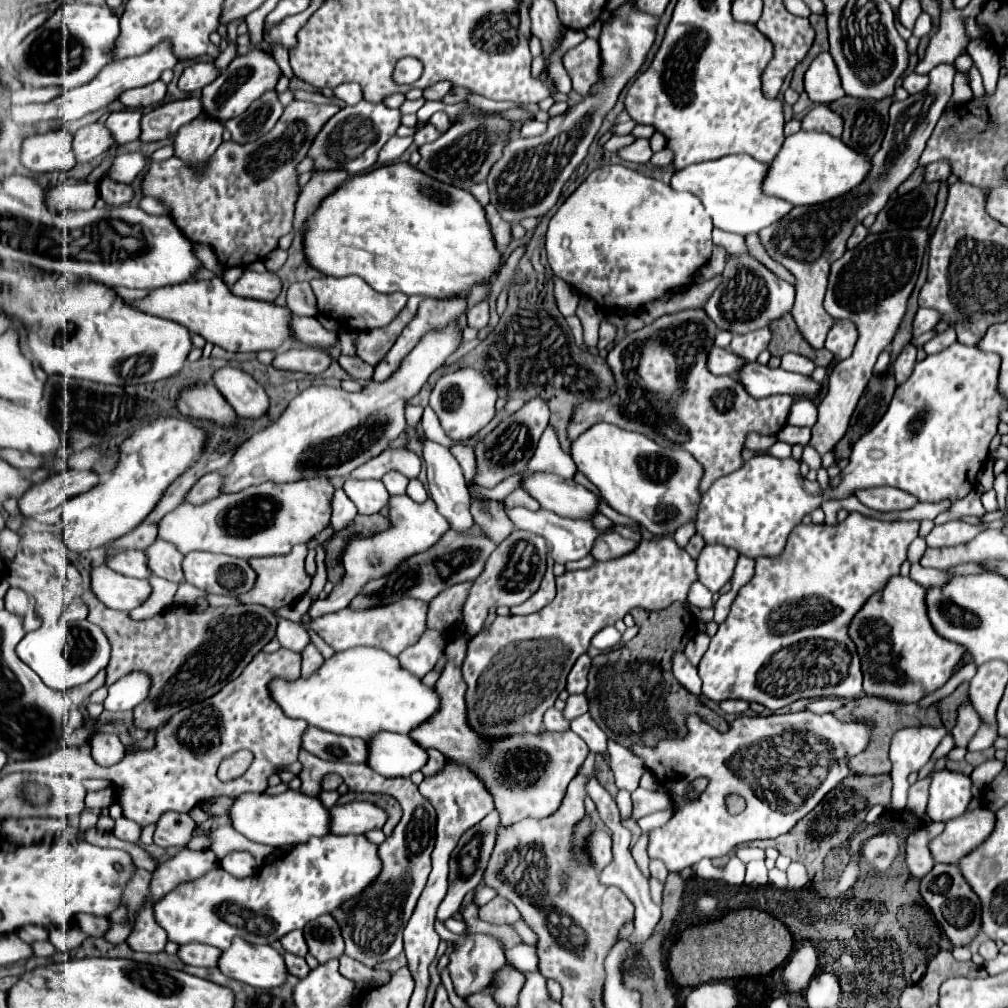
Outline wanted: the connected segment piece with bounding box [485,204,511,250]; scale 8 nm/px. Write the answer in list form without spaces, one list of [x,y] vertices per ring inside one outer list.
[[[493,204],[485,206],[485,218],[487,218],[491,234],[495,238],[497,250],[503,250],[511,242],[511,224],[505,222],[505,220],[501,220],[501,216],[497,214],[497,208]]]

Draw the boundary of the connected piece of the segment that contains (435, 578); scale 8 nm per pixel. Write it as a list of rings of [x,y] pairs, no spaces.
[[[473,526],[473,534],[469,534],[469,538],[461,538],[461,534],[453,534],[449,530],[435,546],[405,560],[391,576],[369,582],[349,606],[355,610],[363,610],[369,606],[391,604],[401,598],[419,598],[423,602],[429,602],[449,586],[455,586],[465,580],[475,580],[477,574],[481,574],[481,570],[485,568],[485,562],[495,548],[497,544],[491,538],[485,538],[479,526]]]

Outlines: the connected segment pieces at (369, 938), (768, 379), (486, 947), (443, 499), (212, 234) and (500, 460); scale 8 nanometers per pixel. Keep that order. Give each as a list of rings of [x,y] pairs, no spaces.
[[[301,750],[299,762],[303,770],[299,772],[301,790],[305,794],[317,796],[321,792],[321,780],[325,774],[335,772],[339,774],[349,790],[353,792],[383,792],[393,796],[401,808],[403,818],[393,830],[393,834],[379,846],[379,856],[383,862],[383,872],[379,878],[355,900],[345,902],[341,910],[335,910],[333,916],[337,918],[343,938],[345,938],[345,954],[357,958],[367,966],[375,966],[377,962],[391,960],[403,952],[403,930],[415,910],[415,904],[425,888],[427,876],[431,872],[431,852],[435,846],[435,808],[429,800],[421,796],[417,786],[409,778],[385,778],[373,772],[367,764],[339,764],[339,762],[323,762],[321,758]]]
[[[747,362],[741,372],[735,374],[735,378],[749,390],[753,398],[765,398],[773,394],[805,394],[811,398],[821,384],[813,382],[809,376],[785,372],[781,368],[769,368],[759,362]]]
[[[455,936],[455,952],[449,956],[449,972],[453,980],[455,994],[461,996],[463,1000],[475,992],[483,992],[497,970],[503,968],[505,958],[503,958],[503,948],[499,946],[499,940],[493,936]]]
[[[425,440],[423,442],[423,462],[427,466],[429,494],[435,500],[437,510],[449,520],[449,524],[451,524],[453,530],[467,532],[473,526],[473,518],[471,518],[471,512],[469,512],[469,502],[471,500],[469,500],[467,482],[463,478],[463,472],[461,472],[459,462],[455,460],[455,456],[451,454],[449,448],[445,448],[445,446],[437,444],[437,442],[431,442],[431,440]]]
[[[291,102],[289,106],[285,106],[285,112],[281,114],[273,130],[265,134],[265,140],[247,144],[237,144],[233,140],[223,142],[211,156],[203,174],[193,172],[177,158],[149,164],[141,178],[141,192],[143,196],[153,196],[161,200],[167,208],[167,214],[177,224],[177,228],[191,242],[209,244],[223,268],[247,266],[255,260],[263,260],[271,250],[277,248],[277,240],[293,230],[295,202],[297,196],[301,194],[301,188],[297,184],[299,180],[297,164],[307,156],[309,146],[313,144],[313,138],[319,134],[321,126],[337,112],[339,108],[335,104],[317,106],[311,102]]]
[[[541,398],[529,400],[519,412],[507,416],[475,448],[475,456],[477,456],[477,476],[475,476],[475,482],[479,486],[493,488],[501,480],[517,474],[519,470],[525,470],[527,462],[531,460],[531,456],[533,456],[533,452],[537,448],[537,442],[539,442],[543,430],[547,428],[547,422],[549,422],[549,408],[547,408],[547,404]]]

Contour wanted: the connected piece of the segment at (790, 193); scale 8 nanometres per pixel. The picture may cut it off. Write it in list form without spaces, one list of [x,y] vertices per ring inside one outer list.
[[[799,130],[797,134],[785,138],[777,158],[773,158],[773,164],[769,164],[769,174],[765,176],[761,190],[765,190],[765,194],[773,194],[781,200],[787,200],[795,206],[821,204],[837,196],[843,196],[851,188],[861,184],[869,168],[869,158],[857,154],[839,138]]]

